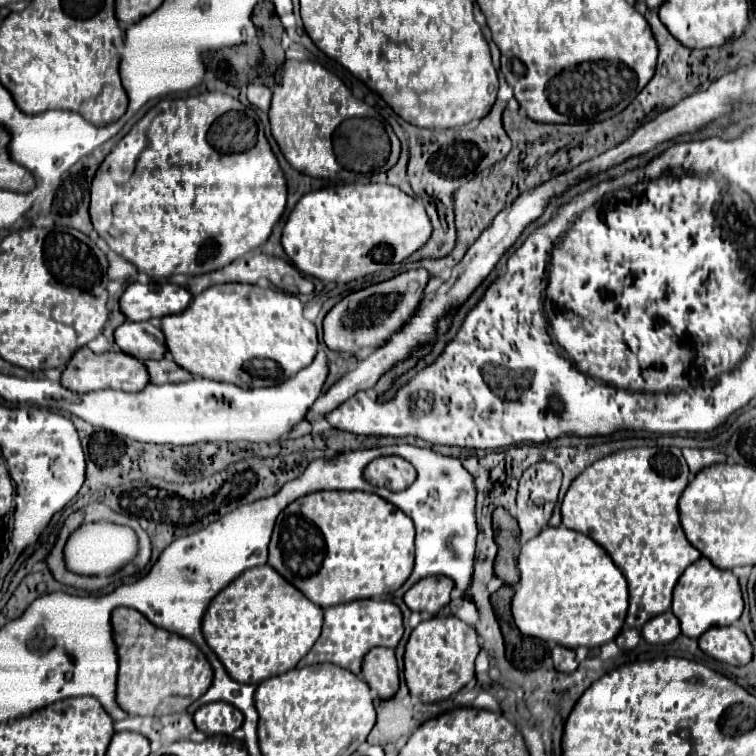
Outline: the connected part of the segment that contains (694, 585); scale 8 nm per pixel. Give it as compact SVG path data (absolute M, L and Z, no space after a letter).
M700 558L694 564L690 564L674 588L672 612L680 620L682 634L690 638L700 638L712 626L734 624L736 620L740 620L742 610L744 610L744 600L738 578L732 574L732 570L716 568L706 558Z

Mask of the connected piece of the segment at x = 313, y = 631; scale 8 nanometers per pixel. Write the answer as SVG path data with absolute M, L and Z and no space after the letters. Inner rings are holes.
M264 564L260 568L250 568L248 572L242 572L212 604L208 606L208 612L204 614L204 638L208 640L208 646L216 652L220 662L226 664L226 672L236 682L246 684L260 684L262 680L268 680L272 676L284 674L292 670L302 656L314 646L322 630L322 608L312 604L296 586L292 586L288 580L284 580L272 566Z

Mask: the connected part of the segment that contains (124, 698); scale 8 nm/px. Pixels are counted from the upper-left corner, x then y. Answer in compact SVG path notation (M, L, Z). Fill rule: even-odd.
M116 608L112 612L114 642L118 646L118 688L116 702L128 714L162 716L186 710L212 684L214 672L202 650L184 636L152 626L150 620L134 608Z

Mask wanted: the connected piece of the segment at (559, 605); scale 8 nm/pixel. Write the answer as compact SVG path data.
M564 526L546 528L540 532L540 536L536 536L536 540L530 540L520 548L518 570L522 576L522 586L514 594L512 616L522 634L540 640L552 640L572 650L578 646L602 646L620 634L628 614L628 582L606 550L592 538Z

